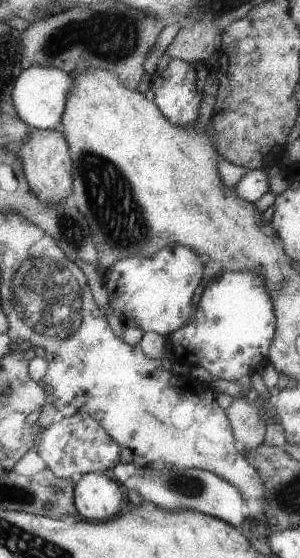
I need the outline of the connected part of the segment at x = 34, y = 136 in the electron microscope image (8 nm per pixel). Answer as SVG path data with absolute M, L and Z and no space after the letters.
M32 129L28 140L21 146L20 158L24 176L31 191L44 203L59 203L70 196L71 157L67 141L58 129Z

